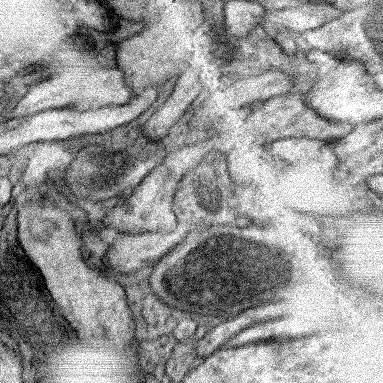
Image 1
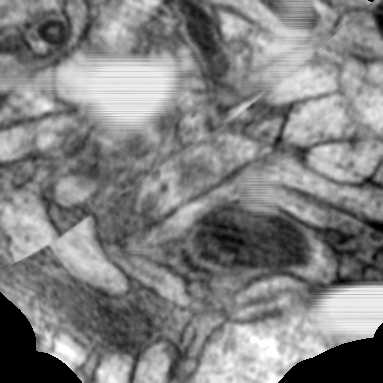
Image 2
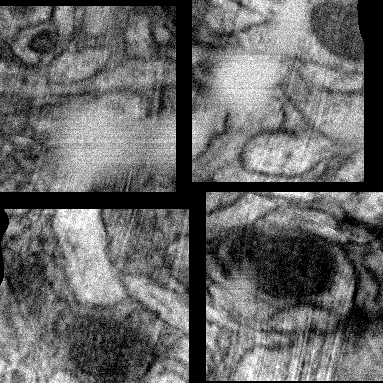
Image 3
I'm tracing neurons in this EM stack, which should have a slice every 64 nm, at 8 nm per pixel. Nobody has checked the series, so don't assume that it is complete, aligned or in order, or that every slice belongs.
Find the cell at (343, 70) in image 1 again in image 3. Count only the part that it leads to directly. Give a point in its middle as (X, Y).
(346, 118)

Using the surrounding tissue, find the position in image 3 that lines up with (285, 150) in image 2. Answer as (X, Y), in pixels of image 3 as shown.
(229, 141)

